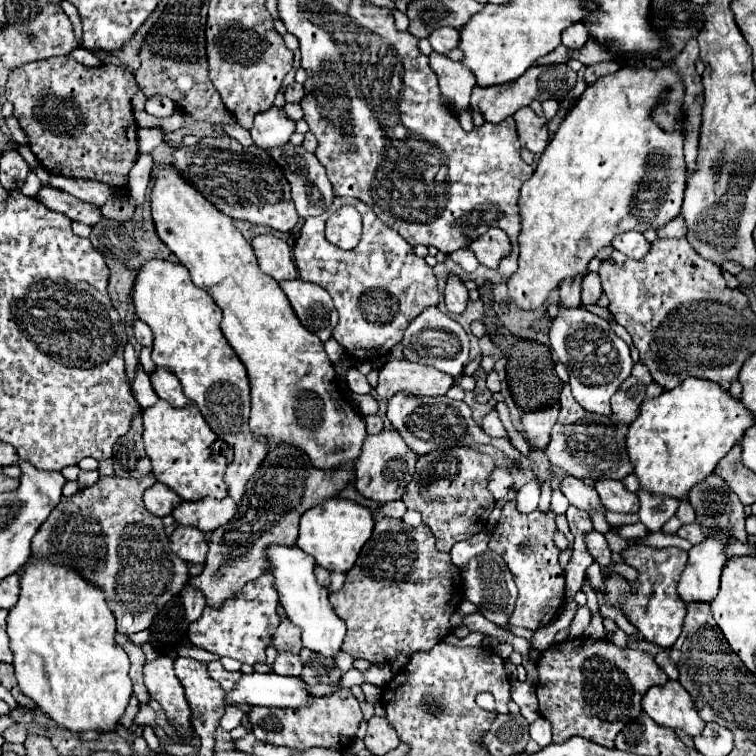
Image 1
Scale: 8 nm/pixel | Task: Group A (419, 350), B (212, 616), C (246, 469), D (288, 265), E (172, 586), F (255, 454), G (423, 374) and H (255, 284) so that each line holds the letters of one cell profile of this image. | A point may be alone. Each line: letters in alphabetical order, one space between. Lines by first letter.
A
B
C F
D
E
G
H

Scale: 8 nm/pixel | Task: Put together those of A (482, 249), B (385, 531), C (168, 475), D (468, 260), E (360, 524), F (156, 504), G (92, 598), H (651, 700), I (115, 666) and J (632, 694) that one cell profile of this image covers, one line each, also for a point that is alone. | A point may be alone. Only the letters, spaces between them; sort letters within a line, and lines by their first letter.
A
B
C
D
E
F
G I
H
J

